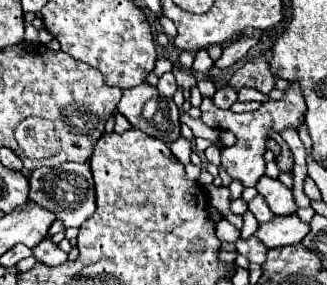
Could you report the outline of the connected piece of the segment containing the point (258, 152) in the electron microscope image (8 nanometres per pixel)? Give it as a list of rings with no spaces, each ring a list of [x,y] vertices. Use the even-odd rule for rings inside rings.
[[[293,82],[291,88],[285,92],[283,100],[277,100],[277,102],[269,100],[255,112],[241,112],[241,114],[237,114],[233,110],[221,110],[221,108],[217,108],[211,102],[211,98],[203,98],[199,108],[201,108],[201,120],[206,125],[212,128],[219,128],[219,130],[231,130],[237,136],[237,144],[221,150],[221,165],[233,180],[239,180],[245,188],[249,188],[249,186],[255,186],[257,180],[265,174],[263,154],[265,154],[265,148],[267,148],[265,146],[265,138],[267,138],[269,130],[273,128],[275,132],[281,132],[287,126],[295,126],[297,128],[299,118],[305,112],[305,100],[303,100],[303,96],[299,92],[297,82]]]

